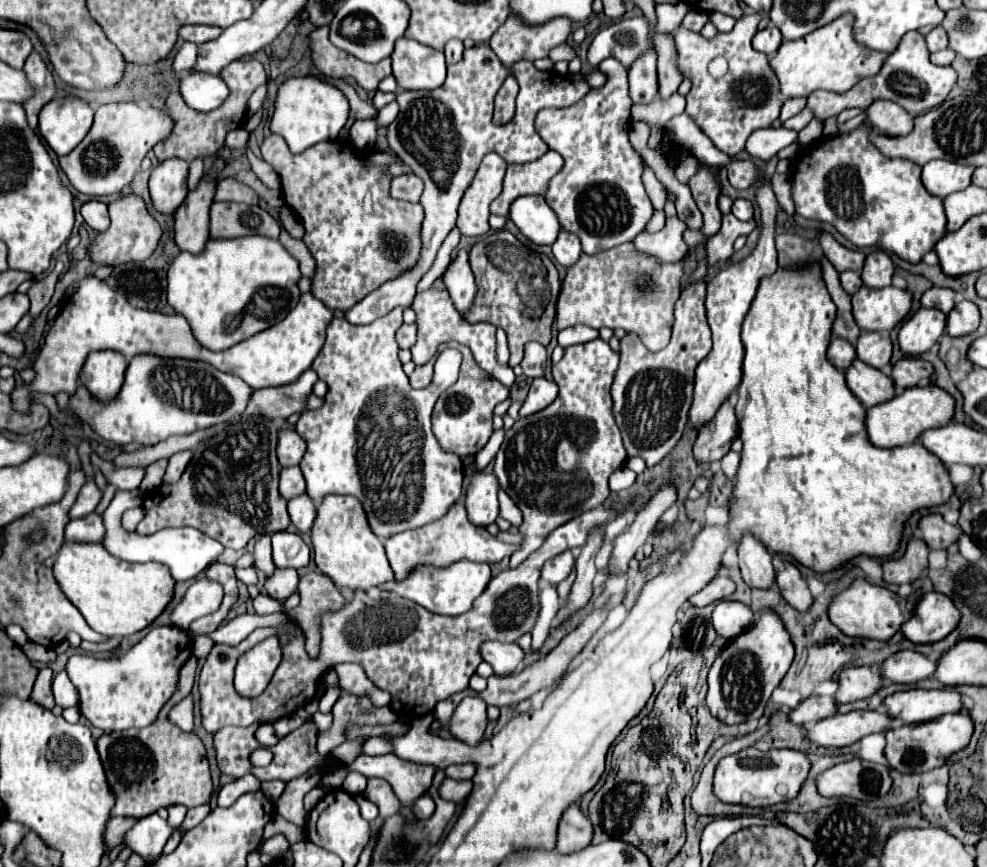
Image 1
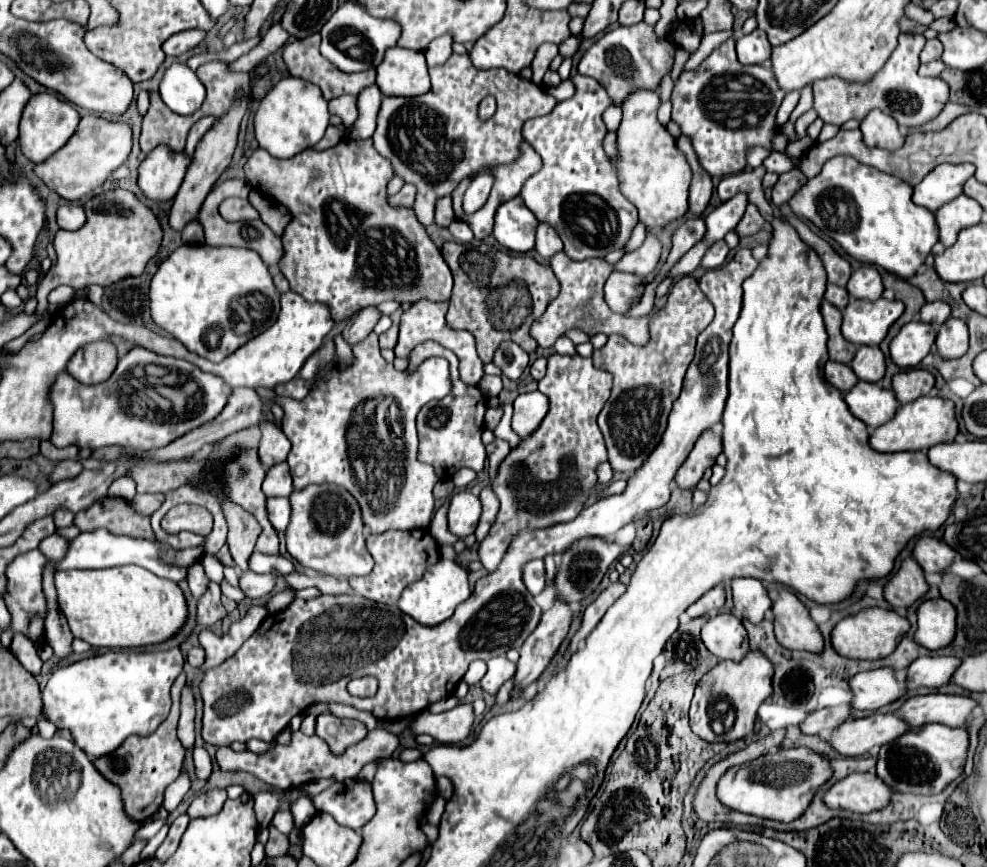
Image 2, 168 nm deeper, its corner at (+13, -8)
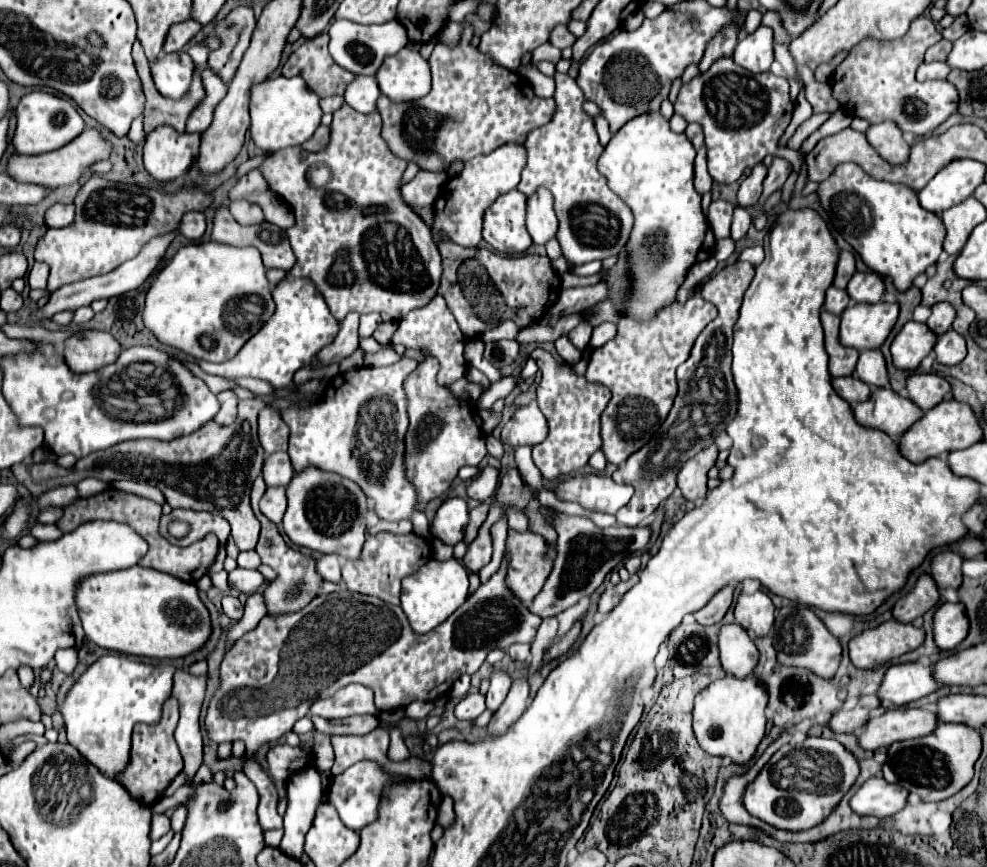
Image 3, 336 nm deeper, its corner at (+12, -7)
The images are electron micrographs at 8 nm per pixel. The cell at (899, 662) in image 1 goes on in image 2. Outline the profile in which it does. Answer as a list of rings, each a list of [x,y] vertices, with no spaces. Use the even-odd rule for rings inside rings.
[[[919,657],[907,667],[907,681],[915,681],[917,687],[941,687],[951,679],[959,665],[957,657]]]

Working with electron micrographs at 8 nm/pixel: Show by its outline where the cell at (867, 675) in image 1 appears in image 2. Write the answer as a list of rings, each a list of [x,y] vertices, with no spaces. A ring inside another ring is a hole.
[[[873,669],[857,673],[849,681],[853,699],[853,711],[875,711],[905,693],[905,683],[899,683],[893,677],[893,669]]]

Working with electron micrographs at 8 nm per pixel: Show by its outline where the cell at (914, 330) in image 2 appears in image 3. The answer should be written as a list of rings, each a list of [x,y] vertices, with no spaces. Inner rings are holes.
[[[906,322],[890,346],[894,366],[900,370],[916,370],[934,348],[934,342],[936,334],[926,324]]]

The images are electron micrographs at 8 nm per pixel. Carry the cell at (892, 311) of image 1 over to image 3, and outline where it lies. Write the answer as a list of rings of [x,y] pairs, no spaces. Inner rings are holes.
[[[854,304],[840,316],[840,342],[848,348],[880,348],[898,318],[898,304]]]

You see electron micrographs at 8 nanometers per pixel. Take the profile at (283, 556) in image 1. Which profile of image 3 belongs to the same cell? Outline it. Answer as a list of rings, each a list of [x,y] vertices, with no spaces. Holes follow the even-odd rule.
[[[254,550],[240,552],[240,556],[238,556],[238,566],[240,566],[240,568],[258,568],[258,566],[260,566],[260,556],[258,556]]]

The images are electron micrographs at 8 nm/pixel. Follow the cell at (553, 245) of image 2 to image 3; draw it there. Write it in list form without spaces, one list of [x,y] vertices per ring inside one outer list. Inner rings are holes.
[[[538,188],[534,196],[528,196],[528,232],[536,244],[546,244],[556,236],[558,220],[554,214],[554,198],[550,190]]]

